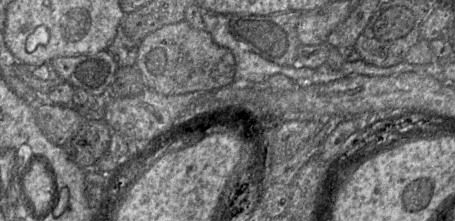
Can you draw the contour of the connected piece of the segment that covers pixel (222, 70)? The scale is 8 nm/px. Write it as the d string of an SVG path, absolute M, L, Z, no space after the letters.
M182 20L146 35L138 44L135 66L141 72L148 89L163 95L179 95L194 91L216 91L230 85L234 80L236 62L232 52L215 43L206 30L197 30Z

